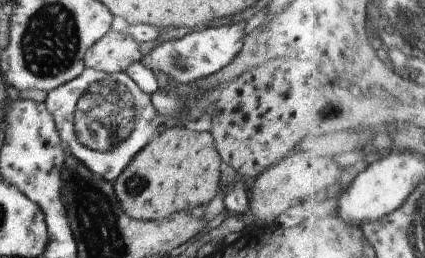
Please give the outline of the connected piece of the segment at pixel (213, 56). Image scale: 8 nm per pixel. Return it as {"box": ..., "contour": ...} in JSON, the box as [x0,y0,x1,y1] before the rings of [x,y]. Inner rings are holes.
{"box":[142,22,245,85],"contour":[[[237,22],[231,25],[207,27],[185,35],[181,39],[161,42],[151,53],[143,57],[142,63],[151,71],[163,71],[167,77],[171,77],[177,83],[183,85],[195,83],[235,61],[244,44],[245,25],[245,22]]]}

